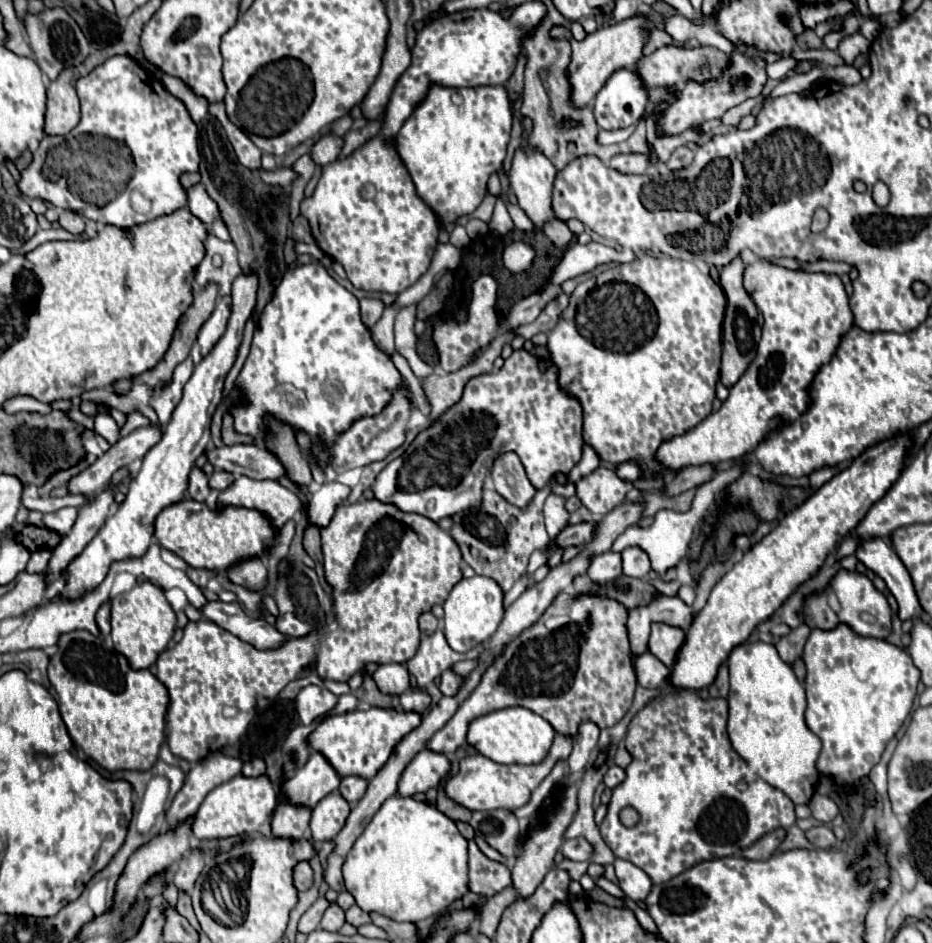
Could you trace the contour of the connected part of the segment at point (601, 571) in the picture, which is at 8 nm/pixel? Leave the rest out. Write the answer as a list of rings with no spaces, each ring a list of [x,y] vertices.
[[[613,551],[597,555],[591,561],[591,567],[589,567],[587,575],[597,583],[605,583],[605,581],[617,579],[621,575],[621,555],[613,553]]]

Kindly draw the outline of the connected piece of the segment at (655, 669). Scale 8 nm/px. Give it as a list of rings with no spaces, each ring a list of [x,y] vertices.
[[[643,653],[639,657],[635,657],[635,675],[637,675],[637,683],[641,687],[647,689],[659,689],[667,683],[669,677],[669,669],[651,653]]]

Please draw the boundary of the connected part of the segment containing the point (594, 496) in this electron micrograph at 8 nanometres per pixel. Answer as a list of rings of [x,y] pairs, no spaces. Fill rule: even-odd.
[[[597,467],[593,473],[577,481],[575,489],[581,503],[593,513],[595,519],[599,519],[625,501],[627,491],[633,489],[633,483],[619,479],[615,471],[607,467]]]

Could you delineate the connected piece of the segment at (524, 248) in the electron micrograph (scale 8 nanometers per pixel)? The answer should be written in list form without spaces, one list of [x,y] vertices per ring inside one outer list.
[[[523,241],[519,243],[511,243],[505,247],[503,251],[503,265],[511,271],[511,273],[523,273],[531,267],[535,259],[535,249]]]

